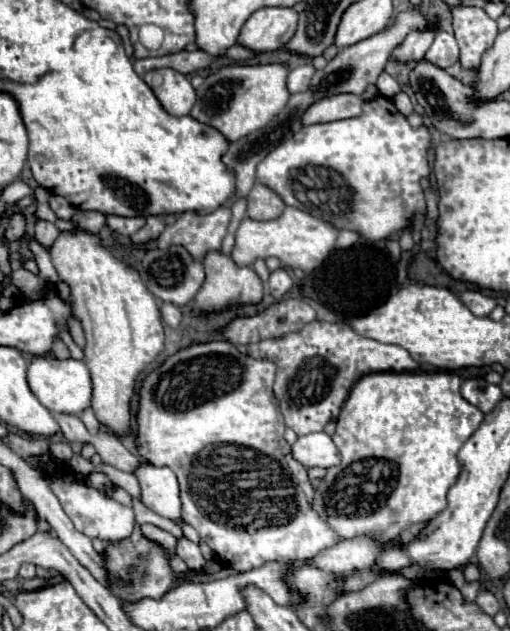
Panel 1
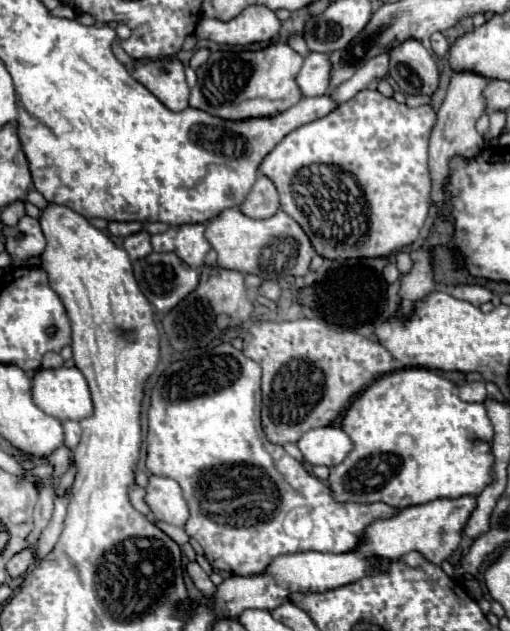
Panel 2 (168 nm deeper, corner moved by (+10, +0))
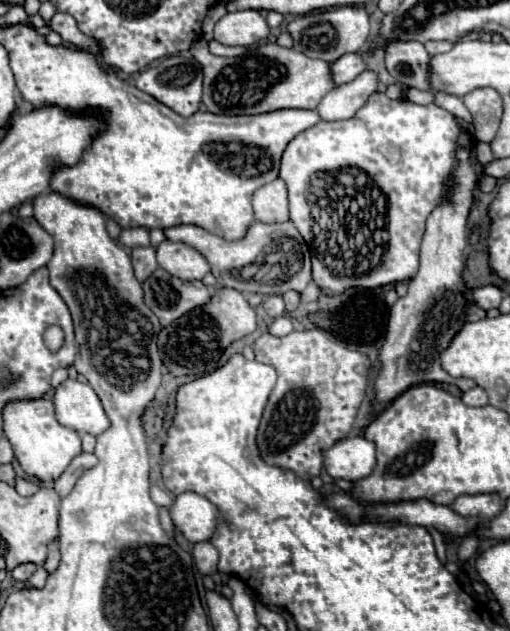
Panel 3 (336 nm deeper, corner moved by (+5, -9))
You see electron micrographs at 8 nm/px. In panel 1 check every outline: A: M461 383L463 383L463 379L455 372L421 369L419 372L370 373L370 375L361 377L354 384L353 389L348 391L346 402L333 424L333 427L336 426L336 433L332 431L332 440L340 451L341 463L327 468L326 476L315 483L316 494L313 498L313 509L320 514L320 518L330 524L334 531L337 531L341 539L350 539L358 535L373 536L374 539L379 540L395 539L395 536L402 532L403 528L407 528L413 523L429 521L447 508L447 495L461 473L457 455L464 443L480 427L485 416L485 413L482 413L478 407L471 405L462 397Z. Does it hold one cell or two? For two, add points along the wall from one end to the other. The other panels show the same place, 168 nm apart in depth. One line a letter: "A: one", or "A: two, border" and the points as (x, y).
A: one

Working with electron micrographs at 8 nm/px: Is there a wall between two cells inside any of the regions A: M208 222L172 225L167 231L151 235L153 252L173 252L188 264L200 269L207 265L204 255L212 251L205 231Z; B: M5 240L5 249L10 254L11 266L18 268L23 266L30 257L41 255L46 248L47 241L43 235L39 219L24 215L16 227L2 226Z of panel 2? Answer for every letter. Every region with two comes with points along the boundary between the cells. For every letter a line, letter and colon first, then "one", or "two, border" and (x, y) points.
A: one
B: one

